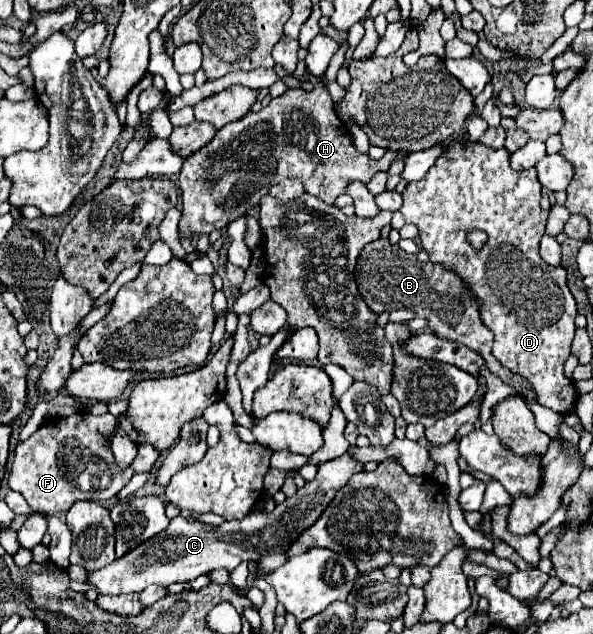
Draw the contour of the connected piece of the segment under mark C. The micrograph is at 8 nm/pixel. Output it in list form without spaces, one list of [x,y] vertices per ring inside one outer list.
[[[343,454],[329,462],[319,464],[317,476],[311,482],[305,482],[291,498],[283,504],[277,504],[273,512],[253,510],[243,520],[225,520],[221,526],[209,526],[205,522],[193,522],[183,516],[177,516],[165,528],[165,534],[149,538],[143,546],[129,550],[129,554],[117,558],[101,570],[87,570],[87,584],[95,586],[97,594],[129,594],[141,592],[149,584],[169,586],[173,582],[189,582],[201,574],[207,574],[217,568],[233,570],[243,560],[259,562],[263,556],[285,552],[285,546],[291,546],[313,522],[323,514],[325,506],[333,500],[337,490],[341,490],[347,480],[361,472],[363,464],[351,454]]]

